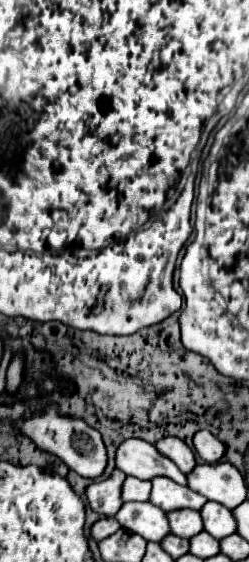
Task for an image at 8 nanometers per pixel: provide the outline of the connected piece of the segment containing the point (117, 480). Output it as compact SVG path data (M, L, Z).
M115 470L111 478L103 480L103 482L95 482L87 488L87 500L89 506L103 514L103 516L115 516L117 510L123 506L123 498L121 498L121 488L125 482L127 474L121 470Z

